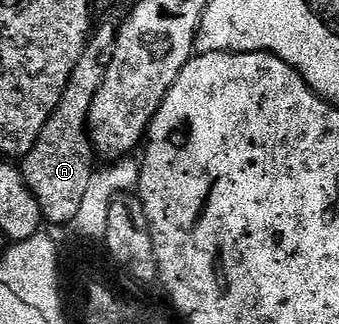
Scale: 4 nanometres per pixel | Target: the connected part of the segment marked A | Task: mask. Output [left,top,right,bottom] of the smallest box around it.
[20,22,118,227]

